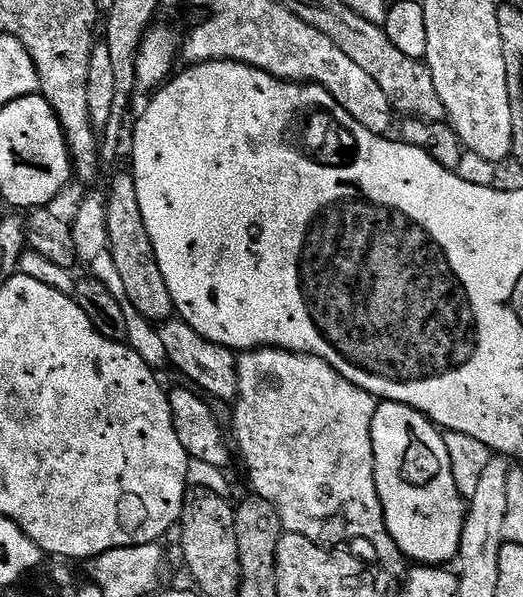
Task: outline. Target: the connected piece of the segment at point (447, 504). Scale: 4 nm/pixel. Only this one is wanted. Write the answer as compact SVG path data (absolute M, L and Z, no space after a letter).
M382 401L371 420L375 488L391 540L413 564L441 566L454 561L465 523L466 499L455 488L445 435L425 415L398 402Z

